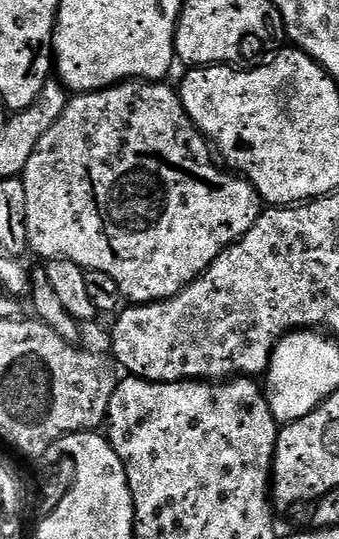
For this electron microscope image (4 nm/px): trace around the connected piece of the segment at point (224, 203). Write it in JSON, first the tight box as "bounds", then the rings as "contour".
{"bounds":[23,81,263,305],"contour":[[[123,81],[119,85],[110,85],[107,89],[74,96],[55,127],[51,127],[51,131],[47,131],[43,139],[39,139],[39,147],[35,147],[35,155],[31,155],[23,174],[27,191],[27,239],[30,250],[45,257],[44,259],[66,257],[82,267],[111,275],[111,279],[119,283],[122,298],[134,305],[150,305],[153,301],[168,301],[171,297],[177,297],[192,281],[196,281],[210,269],[222,251],[245,237],[247,231],[255,227],[263,212],[263,202],[252,183],[220,164],[213,165],[213,157],[215,161],[210,142],[187,115],[180,92],[174,86],[172,89],[169,83]]]}

